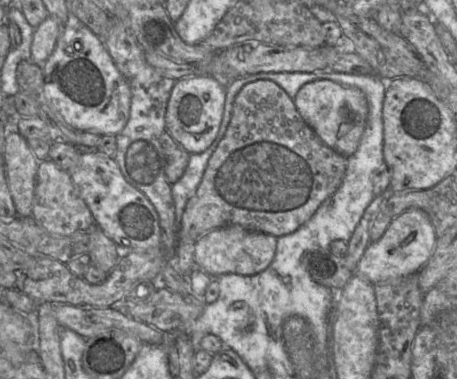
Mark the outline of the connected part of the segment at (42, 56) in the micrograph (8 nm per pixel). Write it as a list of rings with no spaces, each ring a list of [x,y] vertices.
[[[49,15],[34,29],[31,44],[33,62],[43,64],[47,60],[56,46],[63,26],[56,18]]]

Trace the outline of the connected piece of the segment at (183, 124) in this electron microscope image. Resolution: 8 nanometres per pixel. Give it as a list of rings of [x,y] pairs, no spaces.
[[[196,75],[175,82],[168,101],[165,125],[172,138],[190,155],[208,149],[217,137],[223,117],[226,85],[209,75]]]

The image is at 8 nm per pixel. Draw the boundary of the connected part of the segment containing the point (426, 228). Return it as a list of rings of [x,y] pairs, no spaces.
[[[408,209],[392,220],[379,240],[369,243],[355,273],[374,285],[418,273],[433,253],[436,241],[437,235],[429,215],[421,209]]]

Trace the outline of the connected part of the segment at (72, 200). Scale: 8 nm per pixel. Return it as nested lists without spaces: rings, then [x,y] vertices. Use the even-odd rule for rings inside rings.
[[[50,159],[38,163],[31,216],[40,227],[54,236],[70,236],[77,231],[89,231],[96,226],[92,213],[81,198],[70,174]]]

